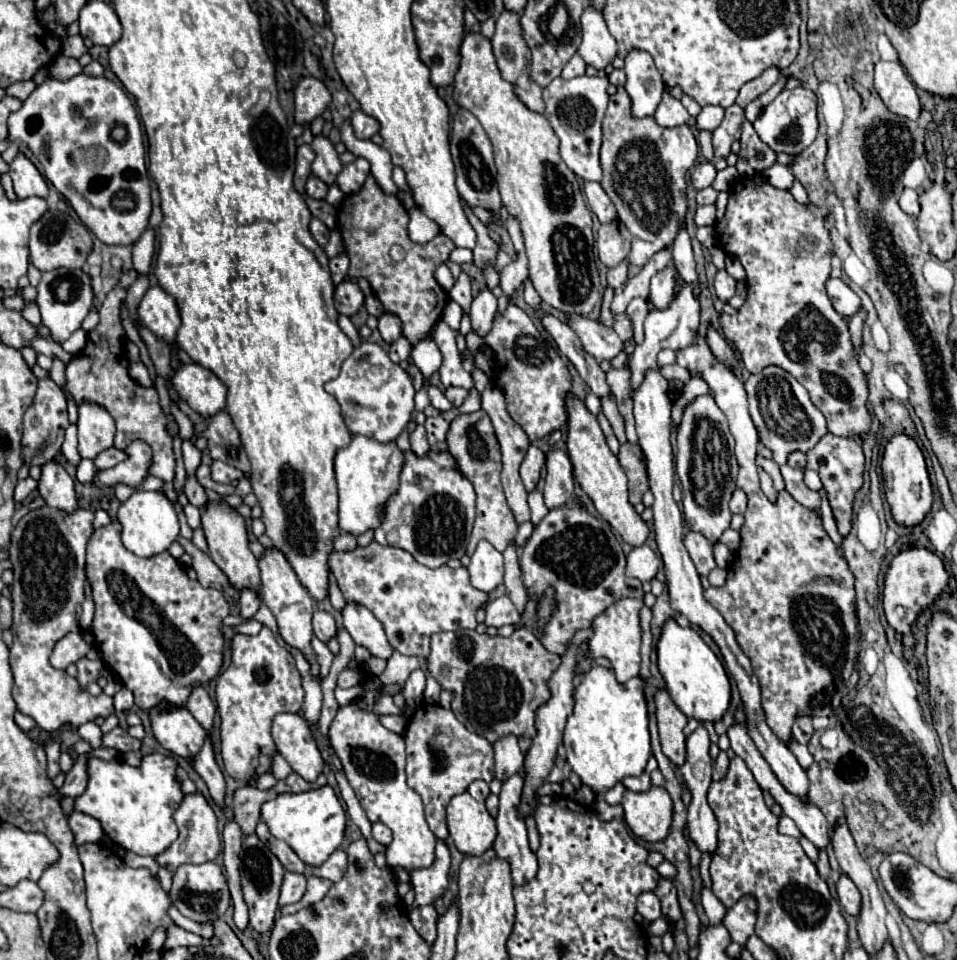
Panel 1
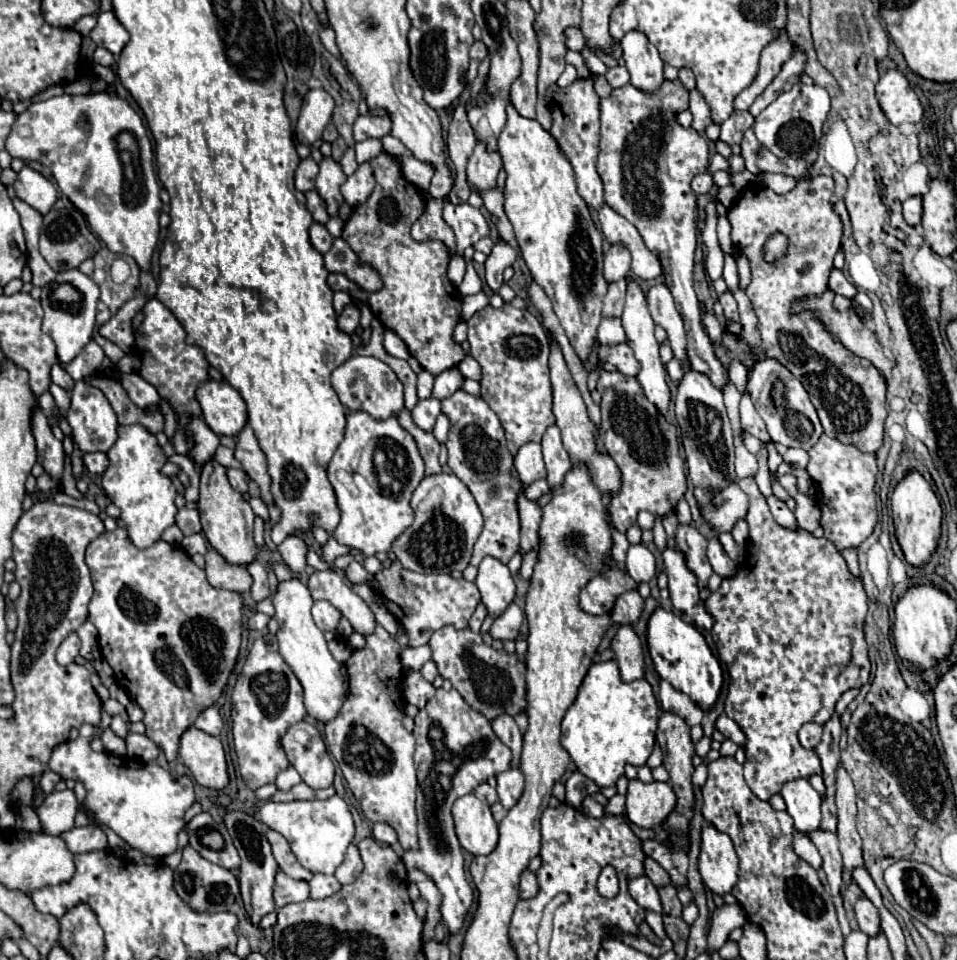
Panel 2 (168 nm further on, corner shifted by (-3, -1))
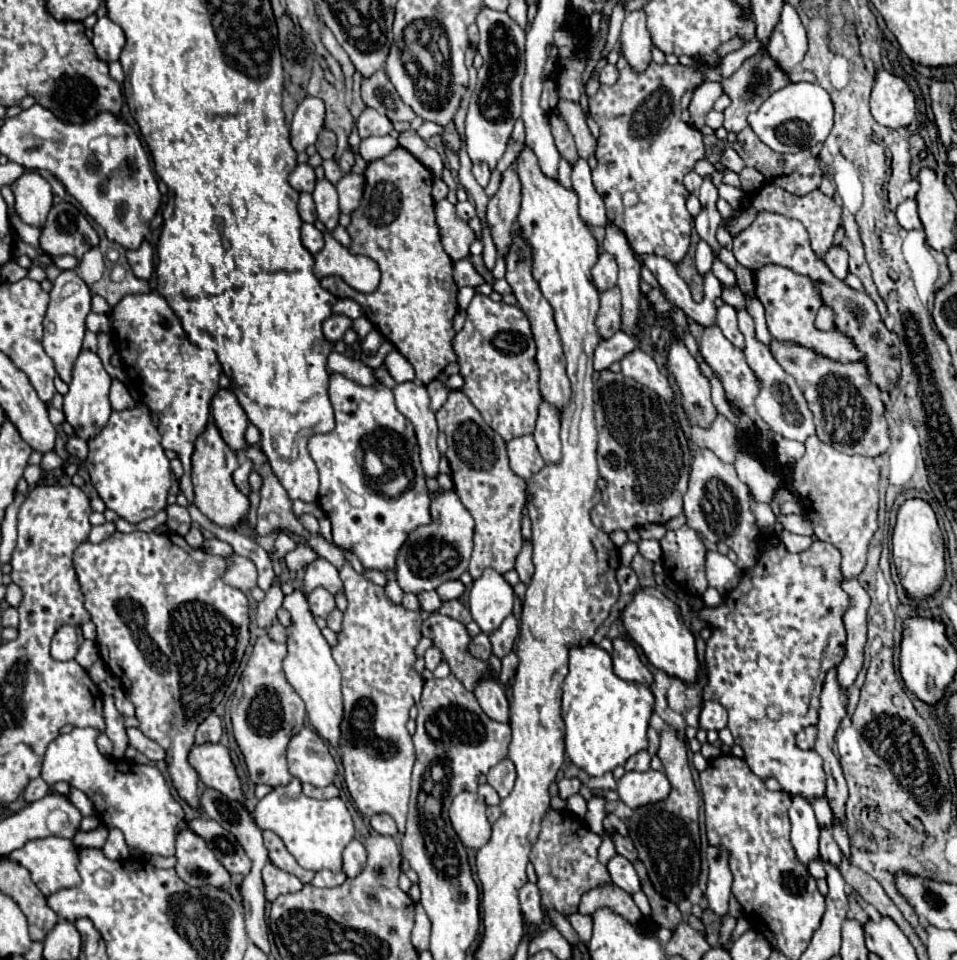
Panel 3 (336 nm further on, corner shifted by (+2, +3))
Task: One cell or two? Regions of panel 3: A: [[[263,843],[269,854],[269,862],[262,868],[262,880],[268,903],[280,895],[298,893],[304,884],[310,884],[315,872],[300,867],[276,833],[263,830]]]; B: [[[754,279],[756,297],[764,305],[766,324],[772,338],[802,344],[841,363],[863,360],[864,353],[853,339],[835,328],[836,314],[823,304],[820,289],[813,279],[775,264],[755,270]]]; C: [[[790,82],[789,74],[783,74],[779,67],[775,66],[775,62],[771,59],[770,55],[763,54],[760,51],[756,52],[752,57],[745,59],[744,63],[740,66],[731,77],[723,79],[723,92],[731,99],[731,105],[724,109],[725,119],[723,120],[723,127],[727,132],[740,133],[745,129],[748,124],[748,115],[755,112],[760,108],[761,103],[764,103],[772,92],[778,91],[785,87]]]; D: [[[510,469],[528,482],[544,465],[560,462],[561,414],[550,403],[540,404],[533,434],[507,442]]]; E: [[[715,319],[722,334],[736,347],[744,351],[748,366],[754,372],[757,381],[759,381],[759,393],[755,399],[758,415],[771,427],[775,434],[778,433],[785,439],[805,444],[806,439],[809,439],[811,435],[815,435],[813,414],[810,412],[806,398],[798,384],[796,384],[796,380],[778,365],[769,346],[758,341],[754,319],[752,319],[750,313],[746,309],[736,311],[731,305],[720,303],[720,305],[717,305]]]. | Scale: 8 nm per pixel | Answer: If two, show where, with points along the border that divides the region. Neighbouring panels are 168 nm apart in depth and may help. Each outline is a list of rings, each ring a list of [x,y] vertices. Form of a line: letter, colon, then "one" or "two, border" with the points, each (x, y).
A: two, border (269, 862), (293, 874), (303, 884)
B: two, border (823, 304), (815, 315), (814, 325), (821, 329), (834, 328)
C: one
D: two, border (533, 434), (537, 451), (546, 464)
E: two, border (737, 311), (736, 322), (744, 340), (743, 349)

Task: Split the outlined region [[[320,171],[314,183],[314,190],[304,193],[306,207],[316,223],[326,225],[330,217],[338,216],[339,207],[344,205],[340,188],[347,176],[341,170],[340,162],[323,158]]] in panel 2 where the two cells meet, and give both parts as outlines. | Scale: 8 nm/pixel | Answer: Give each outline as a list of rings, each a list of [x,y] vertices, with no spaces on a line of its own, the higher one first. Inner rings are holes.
[[[323,158],[319,167],[320,171],[315,179],[314,191],[317,191],[323,198],[330,217],[338,216],[339,207],[344,205],[340,188],[347,180],[347,176],[341,170],[340,162],[335,162],[332,158]]]
[[[314,190],[307,191],[304,195],[306,197],[307,210],[313,216],[314,222],[326,225],[330,215],[327,213],[326,203],[323,202],[323,198]]]

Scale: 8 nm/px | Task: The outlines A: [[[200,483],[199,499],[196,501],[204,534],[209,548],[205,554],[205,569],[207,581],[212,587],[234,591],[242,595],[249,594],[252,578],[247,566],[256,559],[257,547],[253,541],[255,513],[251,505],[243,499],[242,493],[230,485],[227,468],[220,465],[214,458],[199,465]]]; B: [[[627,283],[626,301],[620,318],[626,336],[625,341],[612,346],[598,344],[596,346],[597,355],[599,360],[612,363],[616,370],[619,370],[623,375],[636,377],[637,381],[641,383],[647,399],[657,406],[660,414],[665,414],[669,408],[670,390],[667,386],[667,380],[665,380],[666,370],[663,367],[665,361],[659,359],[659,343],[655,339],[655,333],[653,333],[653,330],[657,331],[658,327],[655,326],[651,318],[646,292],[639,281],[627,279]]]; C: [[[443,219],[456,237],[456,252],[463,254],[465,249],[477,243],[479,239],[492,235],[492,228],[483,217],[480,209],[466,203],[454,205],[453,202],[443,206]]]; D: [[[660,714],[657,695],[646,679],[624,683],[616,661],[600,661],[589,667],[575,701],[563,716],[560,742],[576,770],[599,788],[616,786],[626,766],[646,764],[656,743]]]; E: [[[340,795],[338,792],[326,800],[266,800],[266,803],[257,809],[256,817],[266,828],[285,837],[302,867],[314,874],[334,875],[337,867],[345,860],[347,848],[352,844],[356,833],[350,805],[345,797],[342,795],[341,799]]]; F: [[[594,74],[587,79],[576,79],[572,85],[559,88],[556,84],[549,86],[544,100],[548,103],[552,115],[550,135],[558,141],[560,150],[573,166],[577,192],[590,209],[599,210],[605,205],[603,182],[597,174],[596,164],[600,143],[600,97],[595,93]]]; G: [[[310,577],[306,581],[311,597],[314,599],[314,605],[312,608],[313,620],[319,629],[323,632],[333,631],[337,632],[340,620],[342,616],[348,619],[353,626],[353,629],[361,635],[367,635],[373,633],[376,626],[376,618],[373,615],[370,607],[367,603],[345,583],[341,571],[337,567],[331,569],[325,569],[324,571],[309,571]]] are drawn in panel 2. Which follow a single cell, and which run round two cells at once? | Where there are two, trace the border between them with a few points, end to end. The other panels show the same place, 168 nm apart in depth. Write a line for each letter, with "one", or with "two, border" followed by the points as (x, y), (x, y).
A: two, border (209, 547), (214, 548), (228, 562), (245, 566)
B: two, border (625, 341), (638, 360), (639, 370), (636, 377)
C: one
D: one
E: one
F: one
G: two, border (314, 600), (324, 599), (330, 602), (342, 615)

